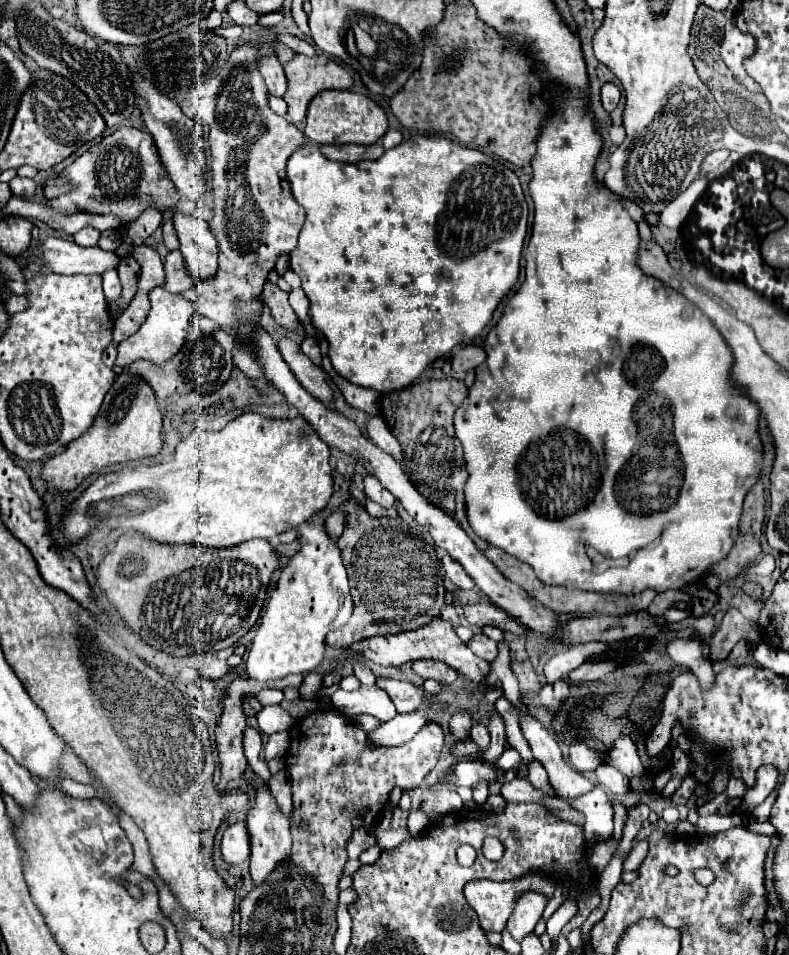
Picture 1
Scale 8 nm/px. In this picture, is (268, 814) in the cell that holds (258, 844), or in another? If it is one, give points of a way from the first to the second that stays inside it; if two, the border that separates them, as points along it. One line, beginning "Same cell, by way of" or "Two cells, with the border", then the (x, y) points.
Same cell, by way of (256, 839)

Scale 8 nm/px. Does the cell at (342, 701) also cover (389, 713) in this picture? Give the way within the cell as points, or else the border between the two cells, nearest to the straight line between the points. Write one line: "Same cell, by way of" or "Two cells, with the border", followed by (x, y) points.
Same cell, by way of (378, 704)

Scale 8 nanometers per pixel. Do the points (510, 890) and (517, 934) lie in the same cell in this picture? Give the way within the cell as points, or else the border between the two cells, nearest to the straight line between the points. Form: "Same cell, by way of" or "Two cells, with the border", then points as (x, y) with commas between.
Two cells, with the border (506, 930), (507, 921), (515, 912), (516, 900), (523, 893), (540, 893), (548, 900)

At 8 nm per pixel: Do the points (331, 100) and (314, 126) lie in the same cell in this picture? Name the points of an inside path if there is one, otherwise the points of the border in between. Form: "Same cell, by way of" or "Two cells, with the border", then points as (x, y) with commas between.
Same cell, by way of (315, 126)

